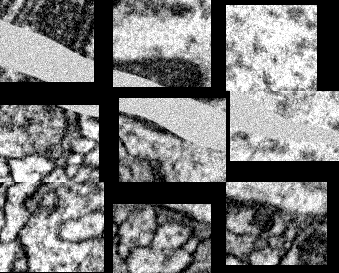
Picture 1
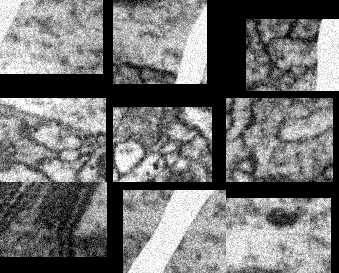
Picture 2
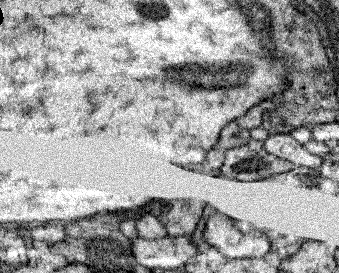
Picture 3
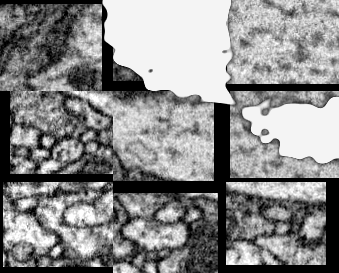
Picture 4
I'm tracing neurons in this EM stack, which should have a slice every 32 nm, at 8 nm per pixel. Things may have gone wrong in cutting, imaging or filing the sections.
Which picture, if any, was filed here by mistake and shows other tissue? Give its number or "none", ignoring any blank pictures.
none

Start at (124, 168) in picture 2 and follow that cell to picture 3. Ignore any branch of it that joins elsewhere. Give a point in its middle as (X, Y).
(301, 135)

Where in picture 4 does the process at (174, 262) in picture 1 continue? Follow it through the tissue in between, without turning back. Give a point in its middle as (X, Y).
(150, 235)

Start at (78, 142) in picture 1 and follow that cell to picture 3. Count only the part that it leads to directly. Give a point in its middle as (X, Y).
(251, 120)

